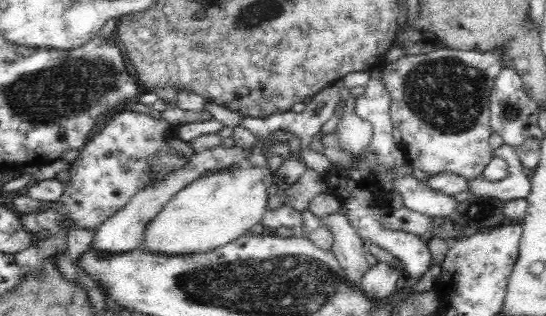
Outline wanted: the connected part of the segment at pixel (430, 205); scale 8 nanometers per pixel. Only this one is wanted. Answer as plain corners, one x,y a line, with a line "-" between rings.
412,175
399,178
394,187
402,194
407,209
432,217
451,217
459,201
455,196
447,195
431,188
427,183
417,180

